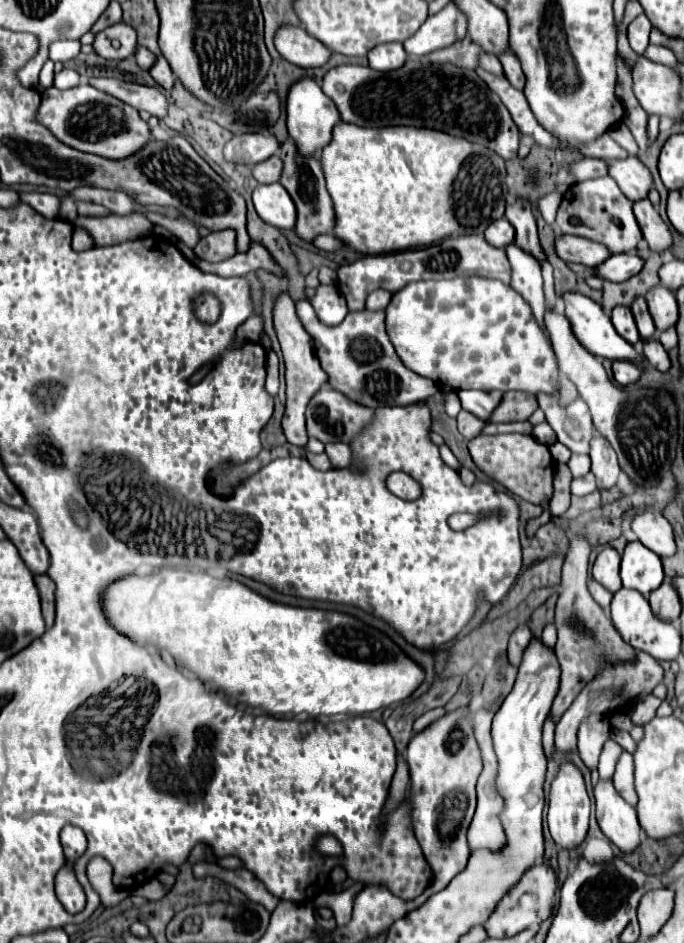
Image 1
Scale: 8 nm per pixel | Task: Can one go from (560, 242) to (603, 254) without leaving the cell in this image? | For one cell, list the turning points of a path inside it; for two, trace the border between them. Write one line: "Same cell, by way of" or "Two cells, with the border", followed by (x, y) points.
Same cell, by way of (582, 247)

